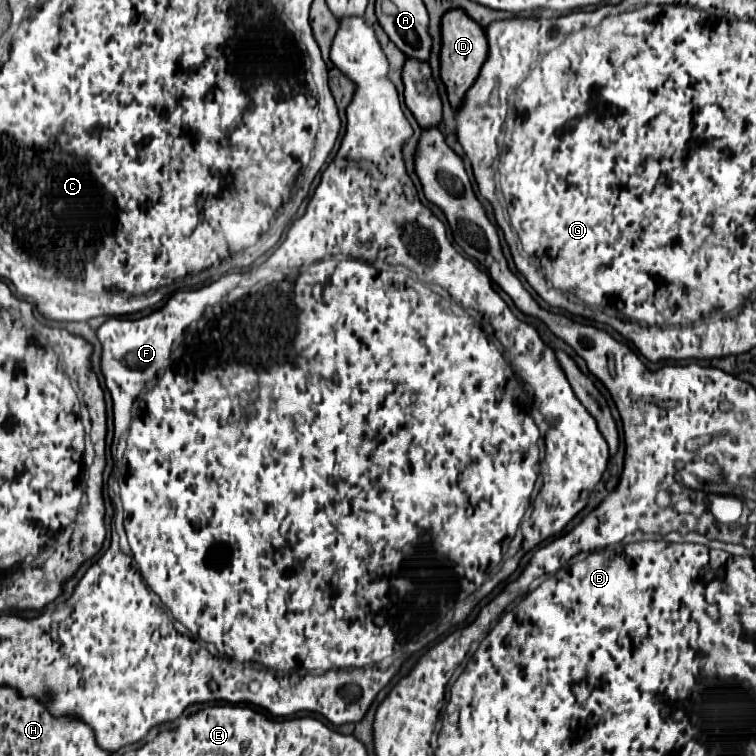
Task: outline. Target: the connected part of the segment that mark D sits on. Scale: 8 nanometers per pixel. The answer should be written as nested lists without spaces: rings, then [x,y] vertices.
[[[459,8],[447,10],[441,16],[441,56],[439,56],[441,70],[439,74],[447,88],[447,98],[453,108],[459,108],[463,94],[473,86],[485,58],[487,58],[487,40],[485,40],[483,28],[471,16],[467,16],[467,12]]]

